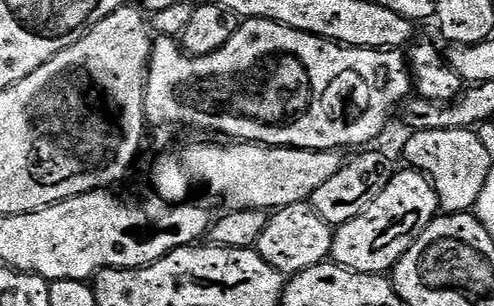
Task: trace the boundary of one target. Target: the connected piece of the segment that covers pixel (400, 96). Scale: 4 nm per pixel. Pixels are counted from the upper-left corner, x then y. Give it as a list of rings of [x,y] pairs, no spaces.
[[[246,19],[222,49],[209,55],[191,55],[177,40],[175,43],[172,39],[157,38],[152,53],[152,65],[148,69],[148,99],[144,103],[144,111],[149,124],[181,123],[184,127],[201,127],[204,131],[221,131],[222,134],[229,135],[229,140],[232,141],[259,143],[266,147],[297,147],[303,151],[340,151],[345,149],[344,147],[360,149],[371,144],[368,143],[371,139],[376,139],[383,133],[384,126],[391,121],[392,114],[396,111],[396,106],[398,111],[401,104],[413,94],[412,78],[414,75],[403,50],[379,51],[369,47],[346,47],[343,43],[333,43],[331,39],[302,33],[298,29],[290,29],[269,19]]]

